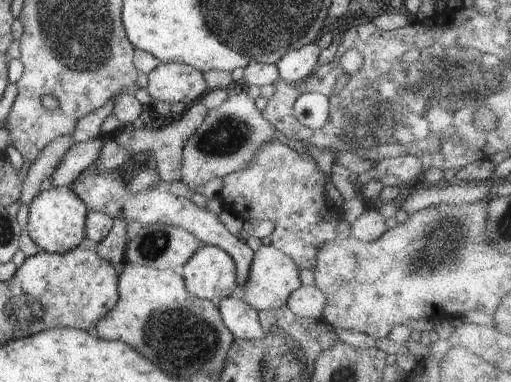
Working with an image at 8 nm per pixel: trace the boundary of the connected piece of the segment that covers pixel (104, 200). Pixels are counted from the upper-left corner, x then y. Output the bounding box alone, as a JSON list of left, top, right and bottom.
[70,163,254,288]

